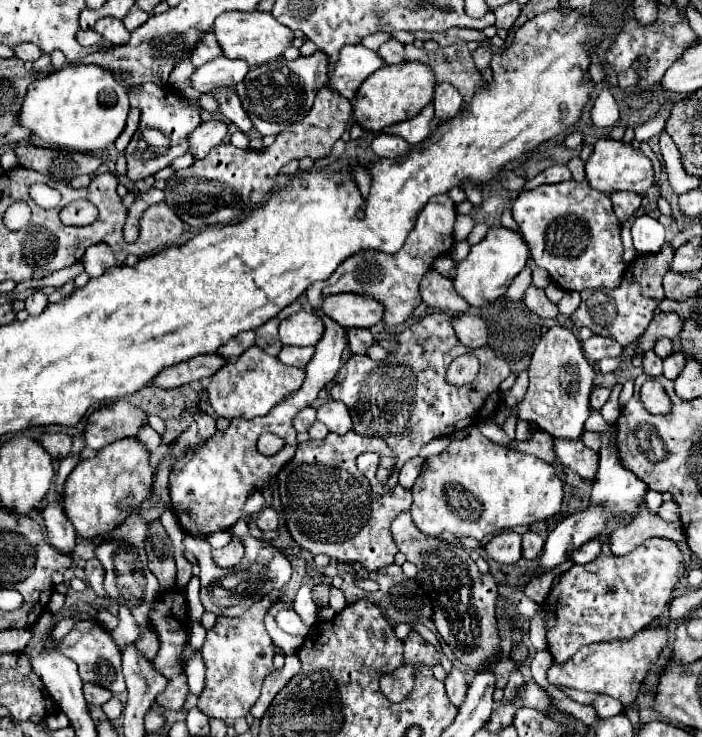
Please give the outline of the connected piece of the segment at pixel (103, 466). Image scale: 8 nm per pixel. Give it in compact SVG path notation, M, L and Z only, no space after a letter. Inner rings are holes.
M135 439L115 441L115 445L107 445L97 451L93 459L81 461L71 471L63 487L63 513L73 523L77 535L87 541L109 535L123 519L139 509L141 501L153 487L153 477L155 471L145 447L141 447Z

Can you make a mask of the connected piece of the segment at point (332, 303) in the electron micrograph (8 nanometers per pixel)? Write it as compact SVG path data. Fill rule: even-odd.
M357 293L325 297L319 313L331 317L341 327L373 327L383 321L383 305L373 301L373 297Z

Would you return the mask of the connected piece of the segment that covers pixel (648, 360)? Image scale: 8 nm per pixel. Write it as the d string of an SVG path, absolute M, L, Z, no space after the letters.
M647 351L647 353L643 355L643 371L645 371L647 375L657 377L657 375L661 375L661 369L663 369L663 361L655 355L655 351Z

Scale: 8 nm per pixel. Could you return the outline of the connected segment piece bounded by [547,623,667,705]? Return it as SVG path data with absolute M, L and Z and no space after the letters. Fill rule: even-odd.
M653 623L649 629L643 629L631 641L623 639L609 643L593 643L579 649L569 661L553 663L547 671L547 679L553 685L563 685L569 689L607 693L619 699L623 705L629 705L635 701L649 667L657 661L665 645L667 645L667 631L657 623Z

